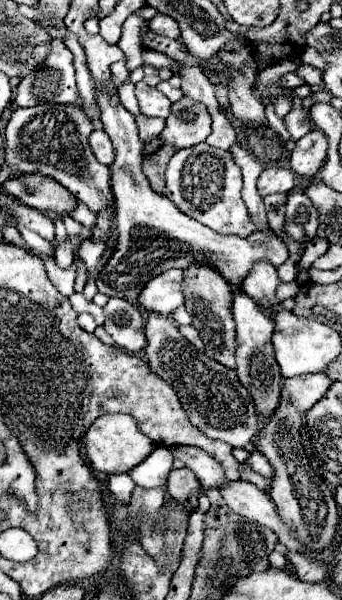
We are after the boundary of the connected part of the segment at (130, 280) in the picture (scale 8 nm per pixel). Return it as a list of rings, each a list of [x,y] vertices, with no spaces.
[[[96,93],[96,101],[102,109],[102,123],[104,131],[110,135],[116,147],[116,159],[112,167],[112,189],[116,201],[116,227],[118,227],[118,241],[114,253],[102,267],[96,285],[98,291],[108,297],[120,297],[126,301],[136,301],[144,283],[154,279],[156,275],[164,273],[166,269],[178,267],[188,269],[190,265],[206,265],[220,275],[230,285],[242,285],[248,271],[254,267],[256,261],[268,261],[274,267],[280,267],[288,259],[286,245],[272,233],[272,231],[258,231],[248,237],[236,235],[220,235],[192,217],[184,215],[174,207],[172,201],[154,193],[144,179],[140,163],[144,157],[144,143],[138,139],[134,115],[130,115],[116,93]]]

